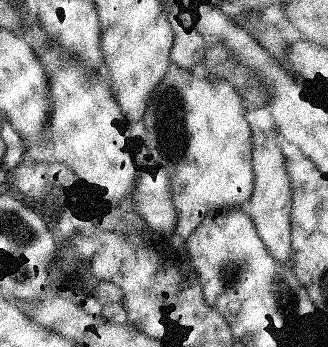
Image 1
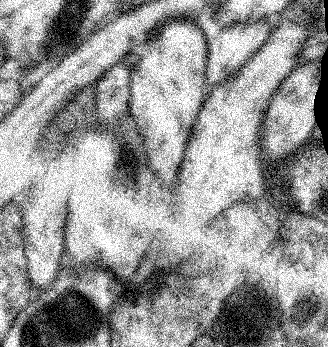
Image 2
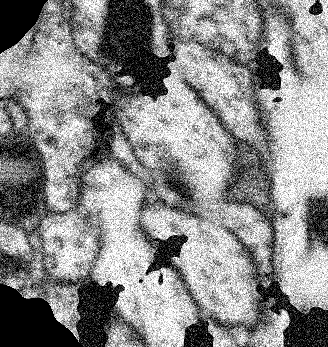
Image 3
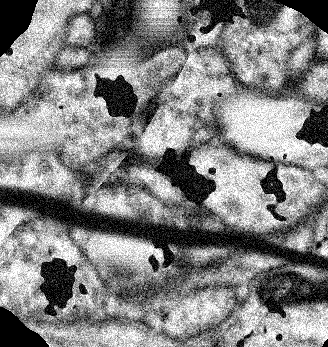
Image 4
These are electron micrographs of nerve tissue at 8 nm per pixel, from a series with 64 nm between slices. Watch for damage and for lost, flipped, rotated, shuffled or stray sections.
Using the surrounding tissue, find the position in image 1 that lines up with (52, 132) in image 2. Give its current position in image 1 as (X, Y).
(245, 91)

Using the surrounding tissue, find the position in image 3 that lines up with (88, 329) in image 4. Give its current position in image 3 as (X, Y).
(279, 26)

